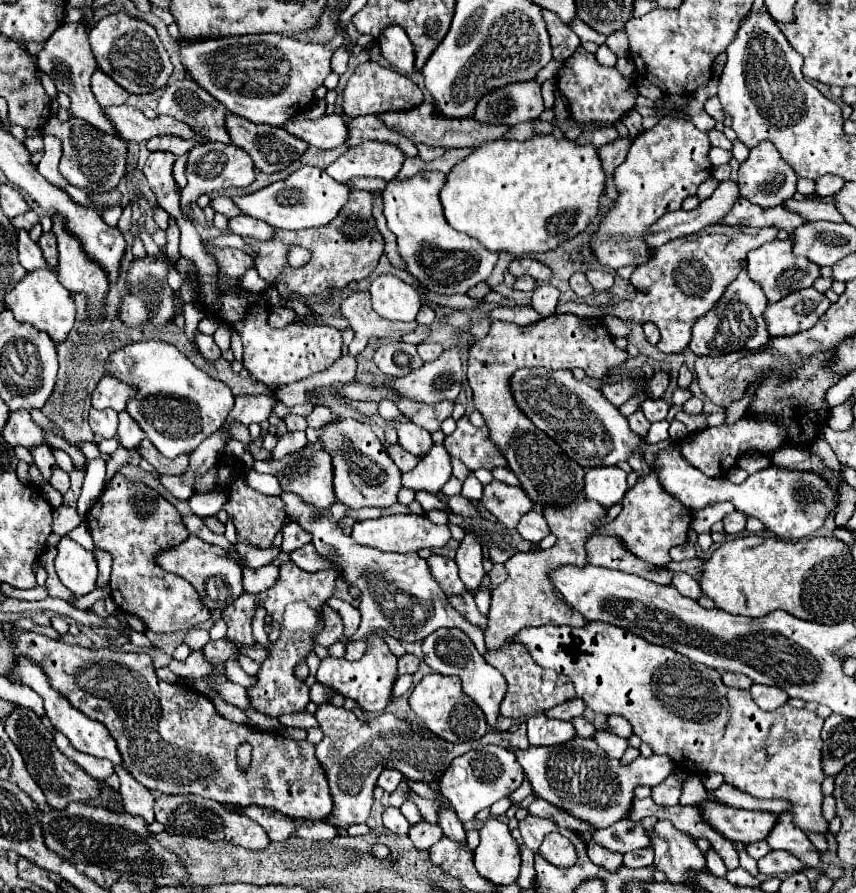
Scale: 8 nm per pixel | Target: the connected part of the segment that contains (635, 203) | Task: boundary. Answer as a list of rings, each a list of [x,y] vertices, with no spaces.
[[[663,117],[653,129],[643,131],[633,139],[627,159],[615,169],[615,187],[619,197],[601,217],[595,237],[591,239],[591,253],[601,267],[619,269],[627,265],[645,265],[653,259],[655,249],[645,241],[649,227],[665,213],[681,209],[683,199],[697,193],[697,187],[711,177],[713,165],[709,161],[709,137],[691,121],[675,121]]]

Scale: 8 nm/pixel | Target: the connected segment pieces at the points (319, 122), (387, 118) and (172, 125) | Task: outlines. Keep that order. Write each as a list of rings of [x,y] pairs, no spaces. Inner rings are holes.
[[[297,113],[289,117],[281,129],[291,133],[297,139],[307,141],[317,149],[335,149],[345,143],[347,139],[347,125],[339,115],[325,115],[319,119],[307,119],[305,115]]]
[[[421,103],[417,109],[409,109],[409,111],[393,111],[393,113],[381,113],[379,119],[385,123],[385,127],[389,127],[391,131],[411,139],[415,145],[417,143],[425,143],[425,145],[433,145],[433,147],[479,147],[485,141],[495,141],[501,139],[509,127],[507,125],[485,125],[479,123],[475,117],[443,117],[441,113],[437,113],[433,103]]]
[[[129,105],[109,107],[109,109],[105,109],[105,113],[113,121],[117,133],[125,137],[125,141],[141,143],[141,141],[147,141],[151,137],[163,137],[163,135],[183,137],[183,139],[195,141],[195,143],[207,141],[205,137],[201,137],[199,133],[189,129],[189,125],[185,125],[183,121],[177,121],[173,117],[159,115],[155,119],[147,119],[139,109],[129,107]]]

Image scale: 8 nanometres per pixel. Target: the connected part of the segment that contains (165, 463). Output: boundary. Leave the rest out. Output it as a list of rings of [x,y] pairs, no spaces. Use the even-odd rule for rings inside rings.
[[[143,439],[139,451],[161,475],[181,475],[189,465],[189,457],[177,457],[177,461],[169,461],[167,457],[161,457],[161,453],[157,453],[153,445],[149,445],[149,439]]]

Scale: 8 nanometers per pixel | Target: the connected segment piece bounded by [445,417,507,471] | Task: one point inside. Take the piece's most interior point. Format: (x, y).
(472, 445)

